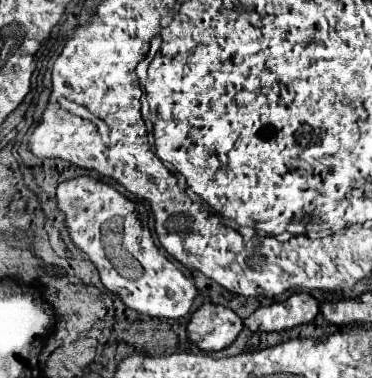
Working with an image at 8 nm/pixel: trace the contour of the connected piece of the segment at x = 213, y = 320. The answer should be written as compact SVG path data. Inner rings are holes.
M203 304L187 324L187 336L201 350L213 352L227 348L243 330L243 320L229 308Z

